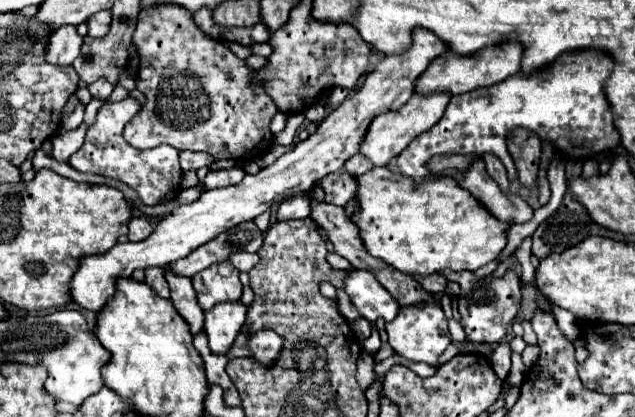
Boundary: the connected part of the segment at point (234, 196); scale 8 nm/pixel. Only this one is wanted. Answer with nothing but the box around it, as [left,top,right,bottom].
[72,31,444,311]

